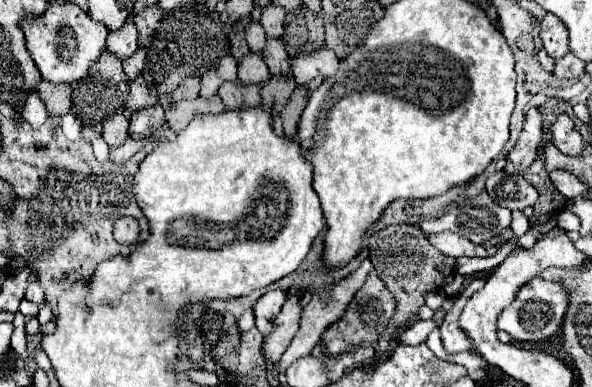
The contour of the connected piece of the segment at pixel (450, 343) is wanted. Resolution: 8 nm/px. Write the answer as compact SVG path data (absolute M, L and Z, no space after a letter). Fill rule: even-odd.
M464 289L464 295L454 301L454 307L446 313L446 317L444 317L442 325L440 325L442 341L444 341L444 347L446 347L448 353L470 351L474 347L474 343L470 343L470 337L458 325L458 315L460 315L464 305L466 305L466 289Z

